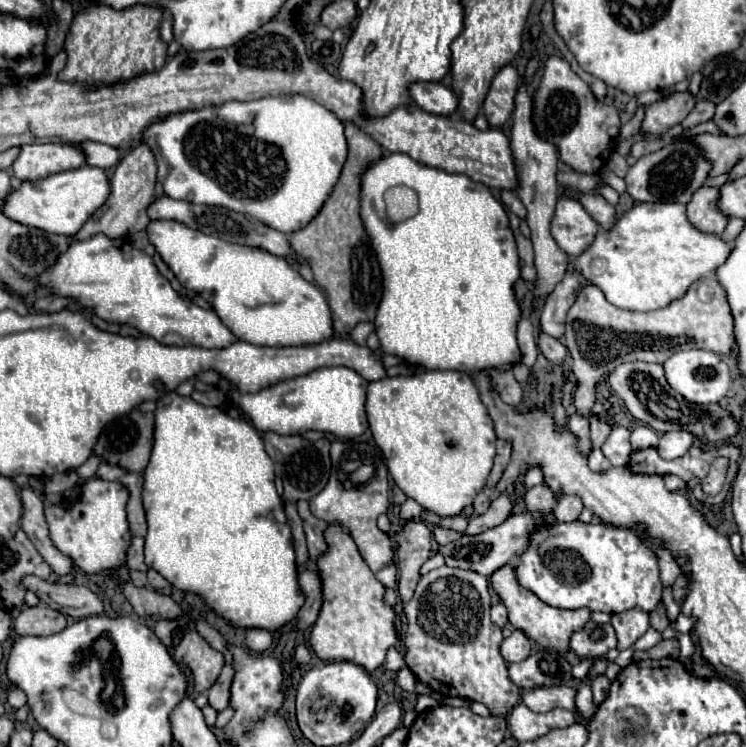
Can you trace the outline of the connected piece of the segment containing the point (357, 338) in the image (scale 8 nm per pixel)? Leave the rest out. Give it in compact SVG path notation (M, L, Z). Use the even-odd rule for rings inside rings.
M359 324L359 326L355 326L355 328L349 332L349 338L351 338L355 344L363 346L365 340L367 340L367 336L369 336L373 330L375 330L373 324Z

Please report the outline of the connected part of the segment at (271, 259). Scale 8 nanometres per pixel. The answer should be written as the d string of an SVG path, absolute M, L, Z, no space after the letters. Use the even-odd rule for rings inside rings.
M151 220L147 236L177 280L201 294L239 340L259 346L303 346L333 336L325 296L283 258L225 242L175 220Z

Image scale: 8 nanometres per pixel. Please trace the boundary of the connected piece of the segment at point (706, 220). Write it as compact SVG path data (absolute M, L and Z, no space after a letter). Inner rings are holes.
M699 188L687 204L687 216L701 232L721 234L725 230L729 216L719 210L717 200L719 188Z

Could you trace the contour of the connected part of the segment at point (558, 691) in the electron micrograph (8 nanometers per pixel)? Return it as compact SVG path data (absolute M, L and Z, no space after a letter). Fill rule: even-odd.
M551 686L551 688L533 688L523 692L523 704L533 712L549 712L551 708L575 708L575 690L567 686Z

